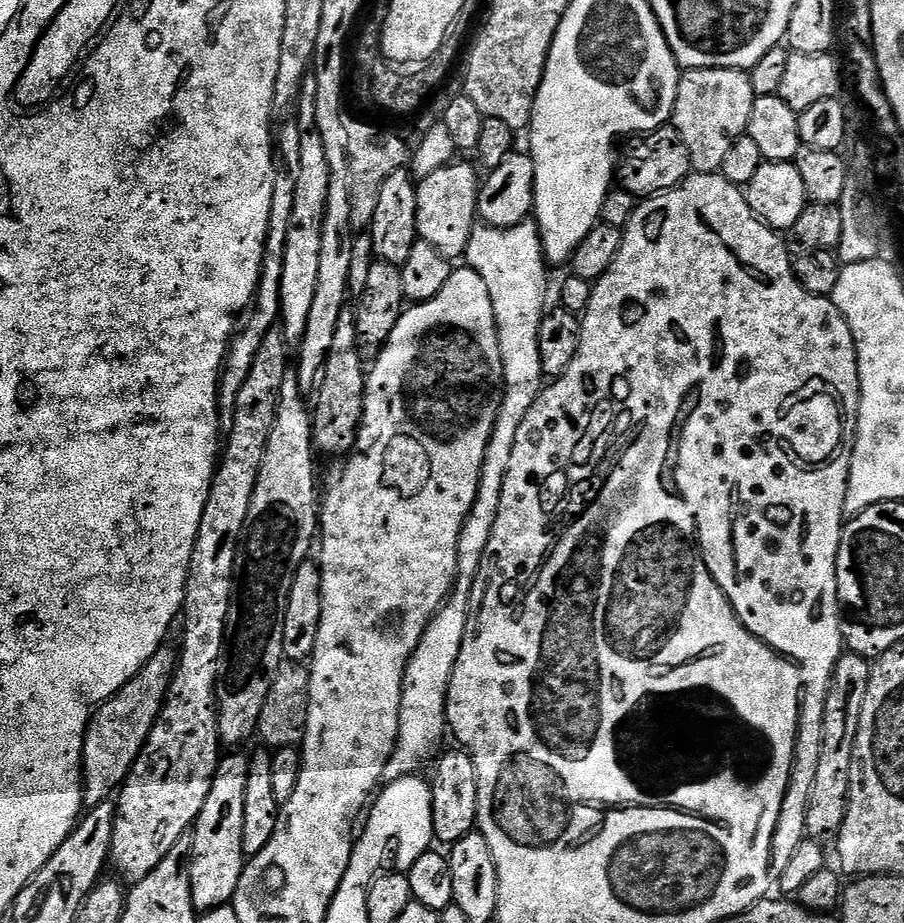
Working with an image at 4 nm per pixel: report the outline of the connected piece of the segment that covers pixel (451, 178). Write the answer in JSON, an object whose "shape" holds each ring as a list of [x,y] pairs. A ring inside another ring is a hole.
{"shape":[[[453,162],[444,168],[434,170],[434,174],[423,177],[417,183],[418,222],[416,235],[421,240],[430,242],[450,262],[463,257],[468,251],[470,234],[478,223],[480,206],[480,186],[482,180],[468,164]]]}

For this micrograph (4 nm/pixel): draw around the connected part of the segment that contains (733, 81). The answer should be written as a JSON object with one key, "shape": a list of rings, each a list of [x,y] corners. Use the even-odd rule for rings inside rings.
{"shape":[[[693,68],[681,75],[670,124],[678,130],[682,142],[686,142],[697,173],[720,172],[730,146],[748,131],[750,110],[756,98],[751,75],[739,68]]]}

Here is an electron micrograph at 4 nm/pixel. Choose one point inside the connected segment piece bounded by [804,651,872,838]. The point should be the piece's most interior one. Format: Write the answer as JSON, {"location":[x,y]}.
{"location":[828,802]}

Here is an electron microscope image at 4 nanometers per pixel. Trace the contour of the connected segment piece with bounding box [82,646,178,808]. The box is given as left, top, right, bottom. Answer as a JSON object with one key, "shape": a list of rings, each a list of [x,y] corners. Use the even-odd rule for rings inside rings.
{"shape":[[[160,647],[148,659],[146,666],[142,666],[142,670],[138,670],[138,674],[134,674],[134,678],[130,678],[130,682],[126,682],[126,686],[122,686],[122,690],[115,692],[110,699],[105,700],[89,715],[88,724],[84,727],[84,754],[82,757],[84,803],[88,808],[98,806],[104,800],[112,800],[117,795],[120,785],[130,774],[134,762],[140,756],[140,751],[143,750],[144,744],[148,740],[148,735],[156,725],[160,709],[164,707],[164,702],[168,698],[168,687],[172,684],[172,675],[175,674],[178,663],[177,649],[168,647]]]}

